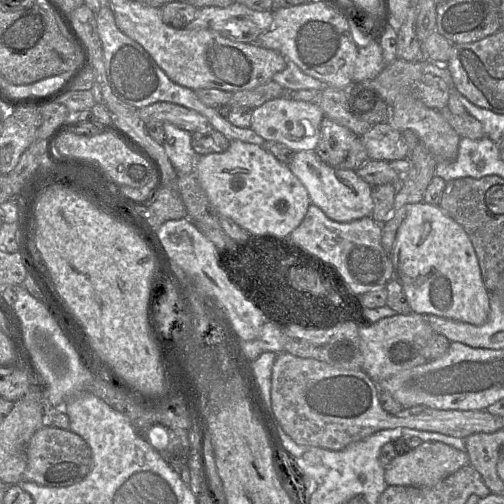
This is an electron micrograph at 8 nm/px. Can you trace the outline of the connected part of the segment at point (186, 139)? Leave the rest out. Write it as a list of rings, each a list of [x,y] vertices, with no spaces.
[[[164,122],[165,139],[163,148],[177,174],[190,174],[195,171],[197,153],[191,145],[192,133]]]

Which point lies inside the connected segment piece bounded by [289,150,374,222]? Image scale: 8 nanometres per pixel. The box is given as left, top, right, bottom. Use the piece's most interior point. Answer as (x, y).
(341, 194)

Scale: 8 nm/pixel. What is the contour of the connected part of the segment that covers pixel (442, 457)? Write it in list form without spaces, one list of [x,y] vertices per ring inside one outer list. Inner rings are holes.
[[[426,441],[408,453],[397,455],[392,459],[391,465],[385,472],[385,481],[388,486],[432,487],[467,464],[470,464],[467,451],[458,450],[439,441]]]

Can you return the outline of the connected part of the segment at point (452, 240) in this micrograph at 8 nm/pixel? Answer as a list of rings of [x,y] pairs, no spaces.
[[[423,201],[408,206],[391,254],[393,278],[402,286],[411,310],[473,325],[484,324],[490,313],[486,289],[474,247],[463,227],[439,205]]]

